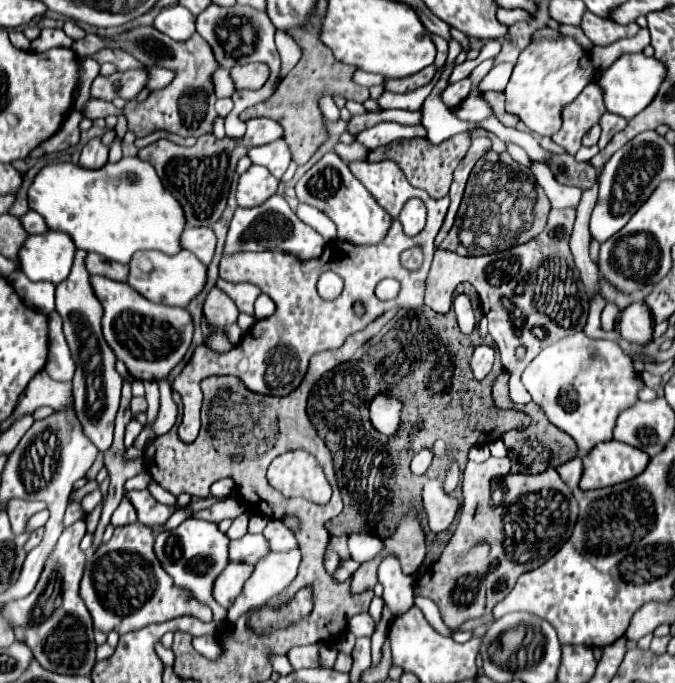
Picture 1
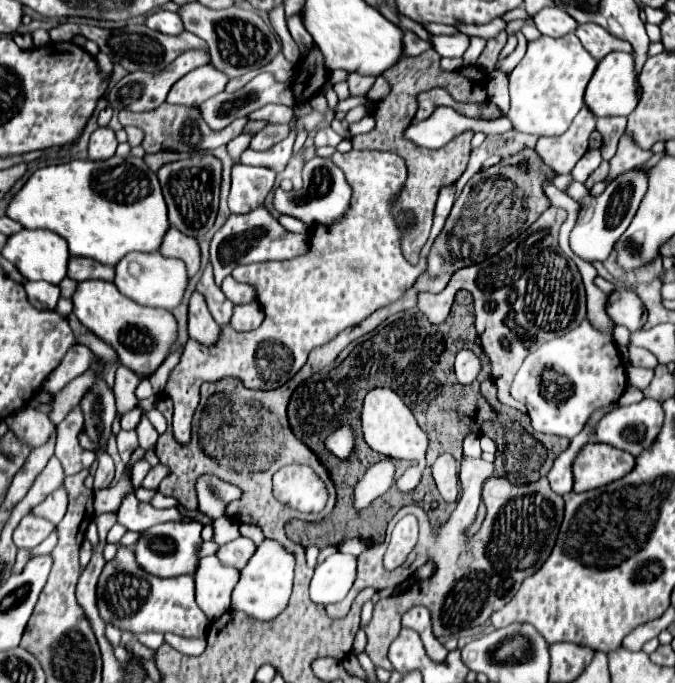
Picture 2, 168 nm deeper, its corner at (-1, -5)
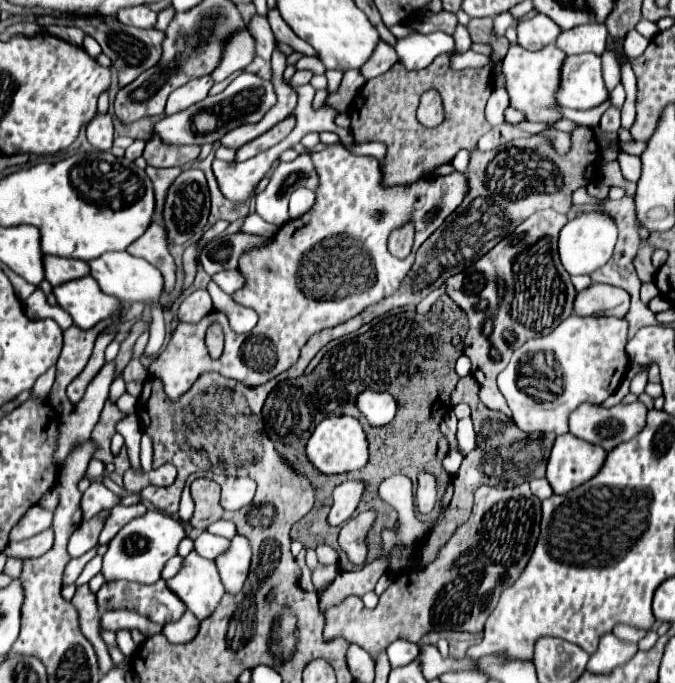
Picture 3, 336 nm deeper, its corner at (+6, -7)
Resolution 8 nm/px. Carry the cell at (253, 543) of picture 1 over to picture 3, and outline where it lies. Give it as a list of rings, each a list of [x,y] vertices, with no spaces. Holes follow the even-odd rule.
[[[202,532],[196,540],[194,540],[194,552],[198,552],[204,558],[214,560],[218,554],[222,554],[228,548],[228,540],[222,536],[214,536],[210,532]]]

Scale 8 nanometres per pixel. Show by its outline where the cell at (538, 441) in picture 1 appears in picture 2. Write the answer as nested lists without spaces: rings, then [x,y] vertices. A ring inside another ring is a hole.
[[[485,380],[481,384],[481,388],[483,388],[483,396],[489,400],[489,404],[495,410],[499,410],[499,418],[495,422],[483,424],[483,428],[481,428],[483,434],[489,436],[497,444],[497,474],[495,476],[503,476],[503,478],[511,480],[513,484],[531,484],[531,482],[537,482],[539,478],[547,476],[555,458],[563,450],[567,450],[569,440],[561,438],[561,436],[549,436],[549,434],[535,432],[527,414],[497,402],[499,400],[497,390],[495,390],[495,384],[491,380]]]

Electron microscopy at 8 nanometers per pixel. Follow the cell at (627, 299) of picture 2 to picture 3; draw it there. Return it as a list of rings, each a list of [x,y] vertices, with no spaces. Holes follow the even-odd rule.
[[[592,284],[586,290],[576,294],[574,314],[578,316],[608,316],[618,308],[616,316],[624,316],[630,306],[630,296],[626,290],[608,286],[608,284]]]

